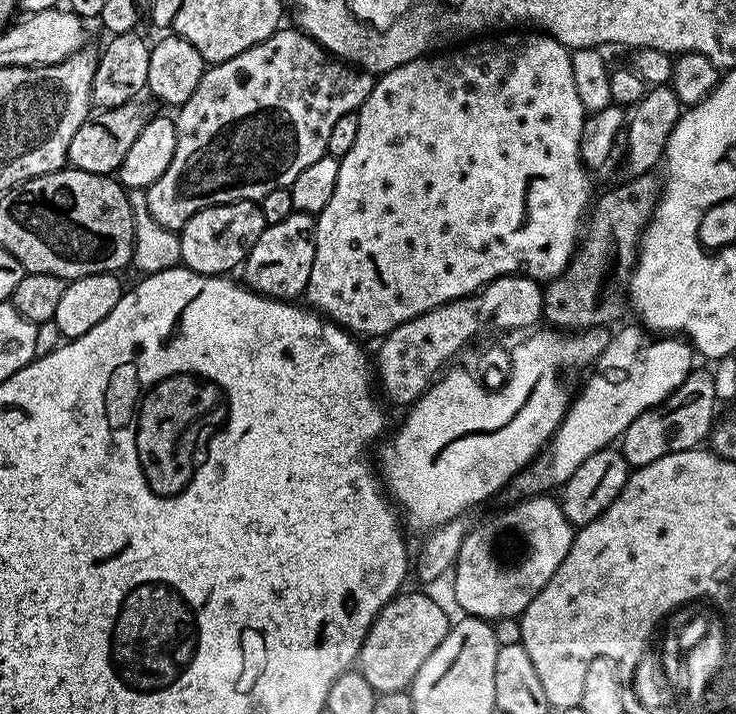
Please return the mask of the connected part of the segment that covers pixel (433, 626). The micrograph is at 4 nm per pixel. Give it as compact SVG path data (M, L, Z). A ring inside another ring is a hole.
M401 591L376 616L360 647L358 671L370 682L375 692L405 691L422 670L422 662L434 654L438 642L446 638L450 619L436 600L424 592Z

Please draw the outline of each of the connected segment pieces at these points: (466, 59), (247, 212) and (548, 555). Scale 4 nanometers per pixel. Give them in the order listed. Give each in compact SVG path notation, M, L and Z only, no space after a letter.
M536 30L525 33L525 36L500 36L497 40L484 40L481 44L468 42L465 48L449 56L432 54L427 58L411 60L383 73L373 83L372 92L358 110L358 138L354 138L354 146L350 146L348 153L339 157L334 194L316 216L316 253L306 300L321 316L361 337L383 338L402 322L410 322L410 318L418 318L418 314L426 314L439 304L449 304L451 300L479 292L500 276L523 274L537 282L547 282L561 276L572 263L572 251L580 236L580 223L594 196L592 184L588 181L589 169L580 161L578 150L586 113L578 98L578 89L574 87L571 51L547 34Z
M239 200L229 204L215 204L198 210L179 229L180 264L207 276L223 276L243 265L254 242L264 233L266 225L259 203Z
M548 494L529 496L516 504L508 504L505 512L497 514L493 520L484 520L473 527L458 550L456 566L451 573L452 592L461 613L478 616L482 620L495 622L519 617L530 606L530 602L550 582L554 570L566 558L572 545L574 526L560 509L559 499Z

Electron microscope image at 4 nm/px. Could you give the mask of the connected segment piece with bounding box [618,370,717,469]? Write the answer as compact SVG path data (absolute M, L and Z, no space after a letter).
M694 370L660 404L647 408L624 431L619 441L619 451L623 452L626 462L633 469L658 462L666 454L703 445L709 439L716 416L716 380L708 372Z

